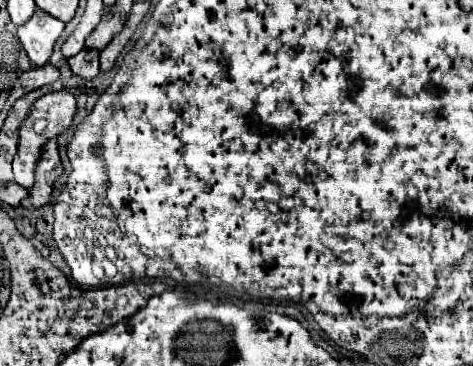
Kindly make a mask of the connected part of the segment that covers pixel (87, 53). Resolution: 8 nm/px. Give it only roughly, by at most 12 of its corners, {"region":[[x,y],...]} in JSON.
{"region":[[83,48],[67,58],[73,74],[95,78],[99,74],[97,50]]}

